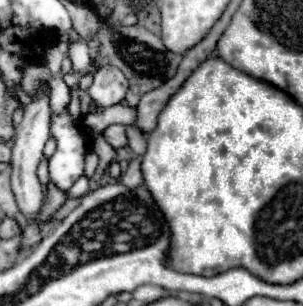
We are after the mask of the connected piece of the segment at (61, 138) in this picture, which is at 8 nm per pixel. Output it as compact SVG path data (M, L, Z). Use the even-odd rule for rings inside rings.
M64 108L60 114L52 114L52 136L56 140L56 152L50 158L50 180L60 188L60 190L70 190L72 184L84 174L84 156L88 152L88 132L84 132L78 126L68 108Z

